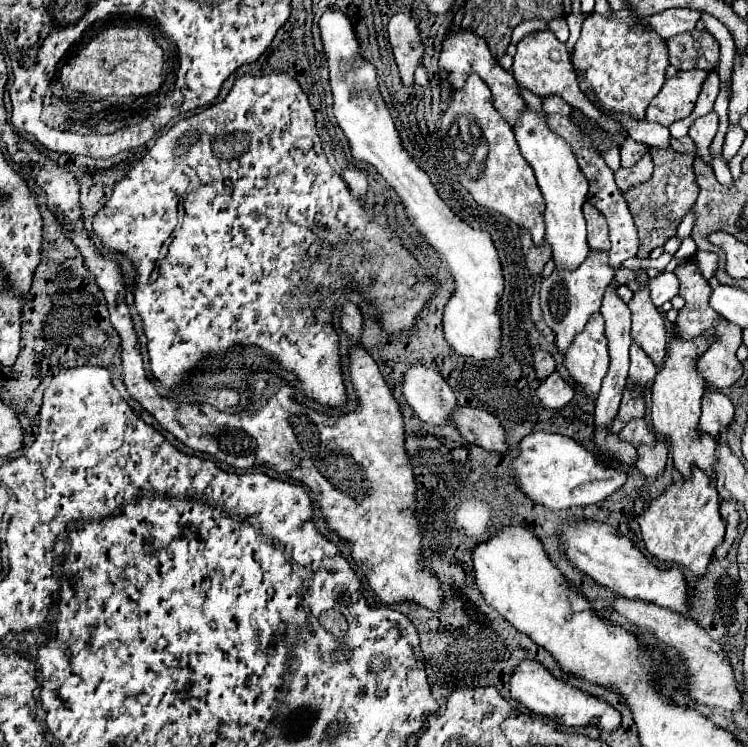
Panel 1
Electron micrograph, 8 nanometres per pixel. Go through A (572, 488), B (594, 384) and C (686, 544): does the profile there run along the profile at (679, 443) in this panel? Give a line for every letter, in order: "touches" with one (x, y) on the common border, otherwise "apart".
A: apart
B: apart
C: touches (700, 469)

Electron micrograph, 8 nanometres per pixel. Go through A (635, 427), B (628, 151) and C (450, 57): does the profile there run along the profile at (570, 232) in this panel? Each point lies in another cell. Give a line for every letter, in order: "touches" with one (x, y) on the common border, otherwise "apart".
A: apart
B: apart
C: touches (519, 114)

